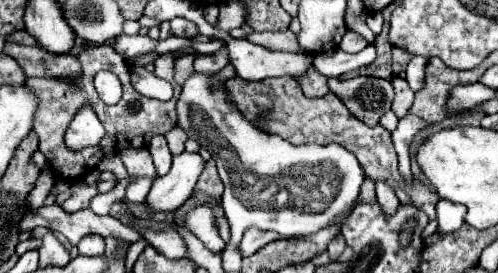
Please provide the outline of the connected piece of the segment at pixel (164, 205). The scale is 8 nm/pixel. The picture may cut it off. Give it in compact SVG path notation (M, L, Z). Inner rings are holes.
M181 152L173 156L173 166L165 176L153 180L147 204L159 212L177 210L195 190L195 184L205 168L205 160L199 154Z

